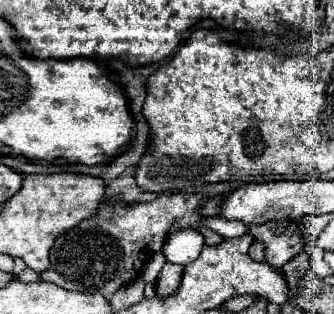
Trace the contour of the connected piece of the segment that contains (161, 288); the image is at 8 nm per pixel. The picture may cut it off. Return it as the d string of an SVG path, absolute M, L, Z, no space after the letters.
M166 263L158 275L158 285L156 285L156 293L160 295L168 295L168 293L174 293L180 277L182 277L182 271L184 267L182 265L176 265L176 263Z

